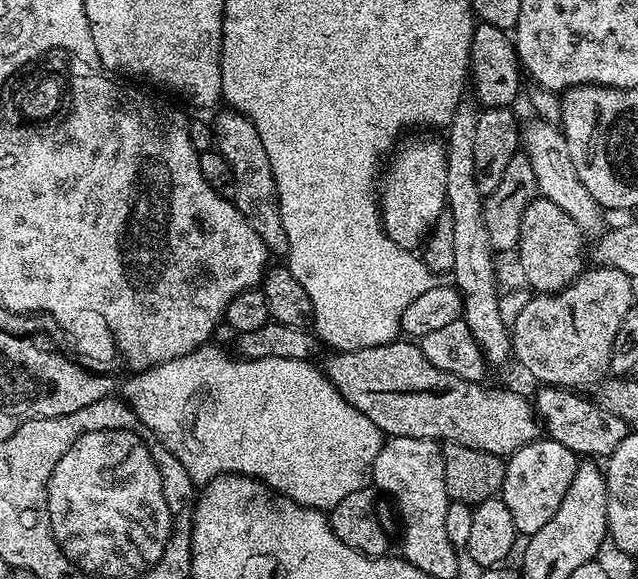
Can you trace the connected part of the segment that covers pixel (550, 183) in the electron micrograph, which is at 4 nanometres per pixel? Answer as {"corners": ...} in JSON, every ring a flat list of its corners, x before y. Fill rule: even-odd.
{"corners":[[538,118,531,120,530,124,523,128,523,150,531,162,531,170,535,170,538,193,555,202,555,206,559,206,583,230,599,227,603,209,595,202,595,198,591,198,591,194,587,194,587,186,579,182,579,174,575,174,571,154,567,154,564,132]]}

